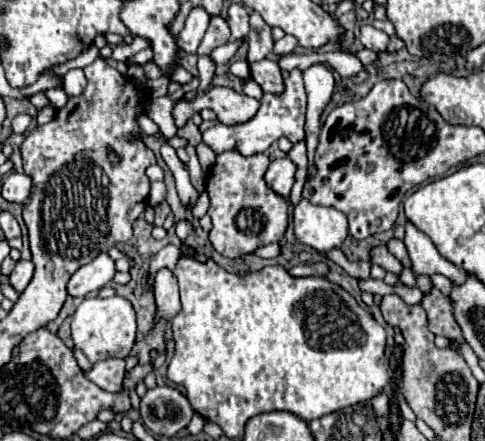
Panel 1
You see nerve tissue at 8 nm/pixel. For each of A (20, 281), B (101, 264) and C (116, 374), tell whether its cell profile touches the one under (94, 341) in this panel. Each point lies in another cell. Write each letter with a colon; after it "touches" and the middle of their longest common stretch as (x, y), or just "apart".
A: apart
B: touches (89, 295)
C: touches (109, 358)

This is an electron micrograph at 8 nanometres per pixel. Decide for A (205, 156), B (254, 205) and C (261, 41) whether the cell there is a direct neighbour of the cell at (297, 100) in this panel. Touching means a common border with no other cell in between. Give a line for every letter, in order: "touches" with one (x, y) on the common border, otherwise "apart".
A: touches (209, 147)
B: touches (241, 153)
C: apart

